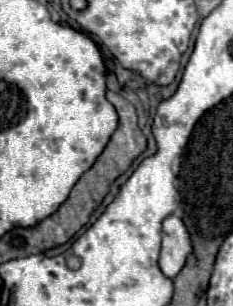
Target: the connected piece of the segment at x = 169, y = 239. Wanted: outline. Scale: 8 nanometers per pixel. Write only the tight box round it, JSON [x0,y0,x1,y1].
[159,215,191,279]

